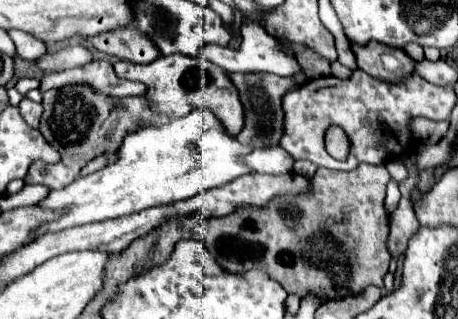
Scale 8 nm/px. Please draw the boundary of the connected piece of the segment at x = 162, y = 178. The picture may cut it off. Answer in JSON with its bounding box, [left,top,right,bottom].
[35,109,253,235]

